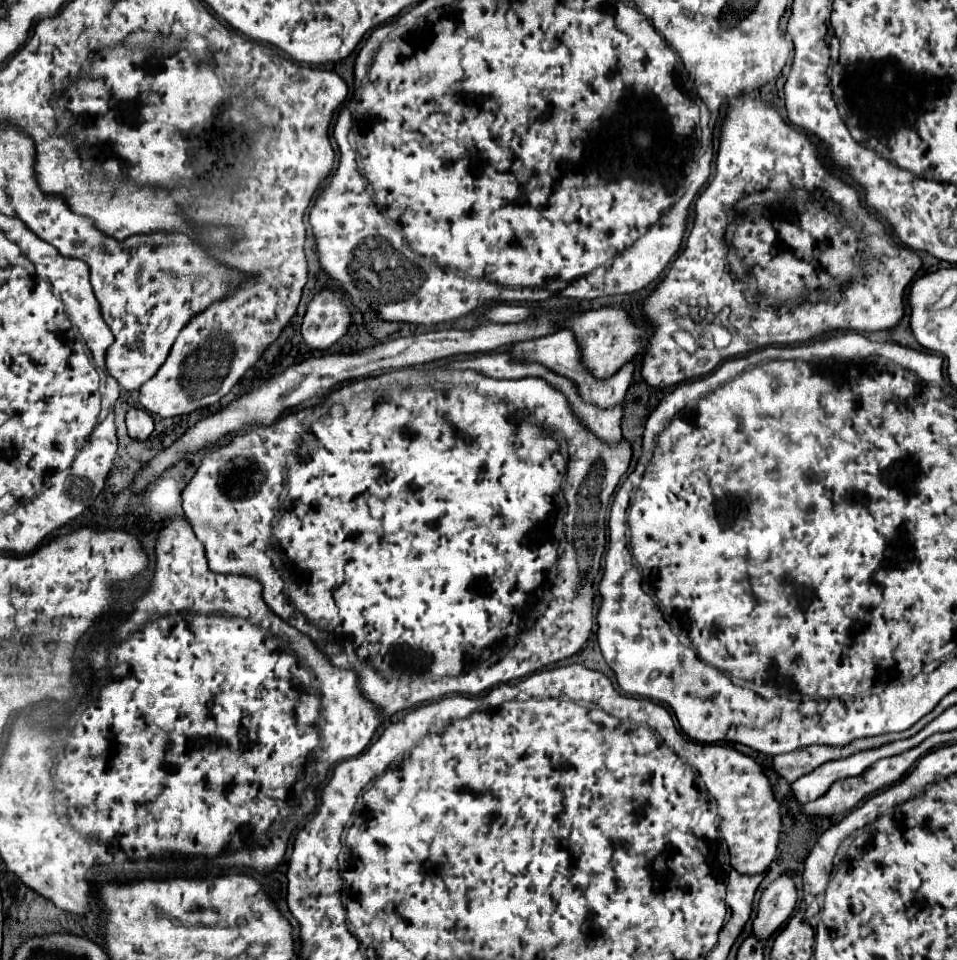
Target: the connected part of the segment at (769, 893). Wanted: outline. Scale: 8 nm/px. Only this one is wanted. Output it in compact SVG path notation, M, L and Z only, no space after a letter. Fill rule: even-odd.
M789 875L777 877L765 891L753 921L753 933L759 939L769 939L779 925L789 919L797 903L797 887Z

